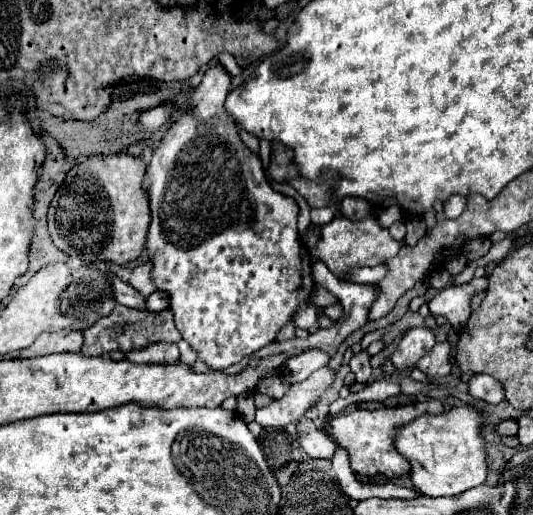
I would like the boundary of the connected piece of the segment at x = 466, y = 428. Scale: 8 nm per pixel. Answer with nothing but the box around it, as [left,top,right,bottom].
[395,405,487,497]

